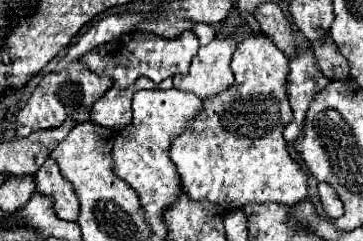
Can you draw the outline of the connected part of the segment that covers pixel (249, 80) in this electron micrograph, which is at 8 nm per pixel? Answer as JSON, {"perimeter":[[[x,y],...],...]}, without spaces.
{"perimeter":[[[247,35],[233,53],[231,69],[235,83],[227,91],[211,97],[211,101],[203,101],[203,113],[171,145],[171,159],[183,179],[183,191],[193,201],[209,201],[221,209],[241,209],[247,203],[293,205],[295,201],[303,201],[307,197],[307,175],[291,157],[281,135],[293,119],[293,109],[287,101],[287,57],[267,35]]]}

